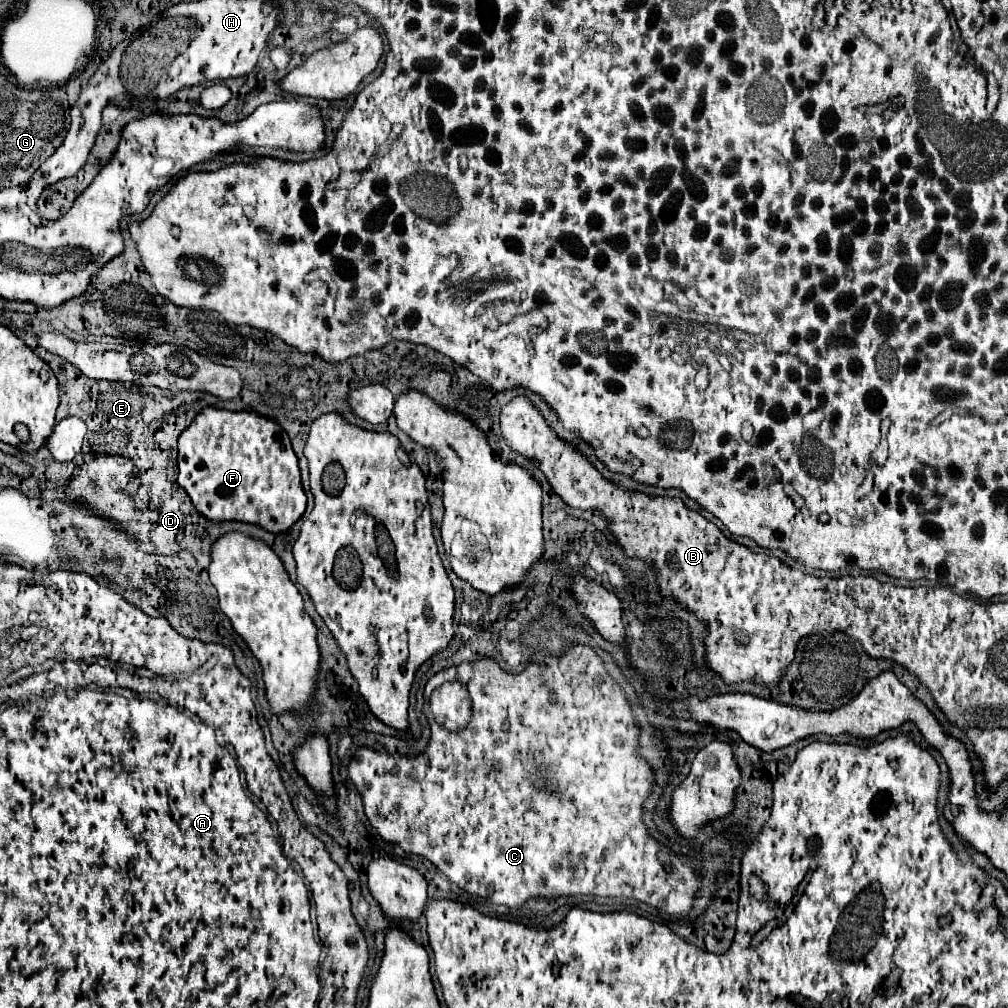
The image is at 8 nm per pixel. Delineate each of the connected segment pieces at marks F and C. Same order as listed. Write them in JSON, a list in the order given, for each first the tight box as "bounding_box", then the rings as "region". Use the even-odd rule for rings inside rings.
[{"bounding_box":[178,407,306,533],"region":[[[206,407],[178,439],[178,485],[188,493],[194,509],[210,521],[242,521],[258,525],[270,533],[288,531],[306,509],[306,493],[300,483],[298,459],[282,427],[266,417],[248,411],[224,411]]]},{"bounding_box":[348,645,698,915],"region":[[[584,645],[570,647],[568,653],[564,653],[562,657],[536,657],[536,661],[530,663],[518,675],[510,675],[502,671],[498,663],[488,657],[482,657],[474,663],[462,663],[458,667],[450,667],[446,671],[436,673],[424,689],[424,698],[423,710],[431,731],[430,747],[424,755],[402,757],[402,755],[388,755],[362,747],[348,767],[350,779],[356,783],[362,795],[368,821],[372,823],[372,827],[380,831],[380,835],[386,841],[398,843],[406,853],[416,853],[430,859],[444,875],[448,875],[452,883],[466,889],[468,893],[488,897],[492,903],[500,903],[512,909],[518,909],[528,899],[538,899],[538,897],[600,895],[600,897],[632,897],[666,913],[688,915],[698,889],[698,873],[686,859],[676,857],[668,847],[654,841],[642,823],[642,803],[652,787],[652,767],[644,763],[640,757],[636,757],[638,727],[634,725],[634,713],[628,701],[624,699],[622,689],[608,677],[604,663],[600,661],[600,657],[596,657],[596,653],[590,647]],[[448,681],[460,681],[470,691],[470,699],[472,699],[470,733],[446,731],[444,727],[433,721],[429,713],[432,691]]]}]

